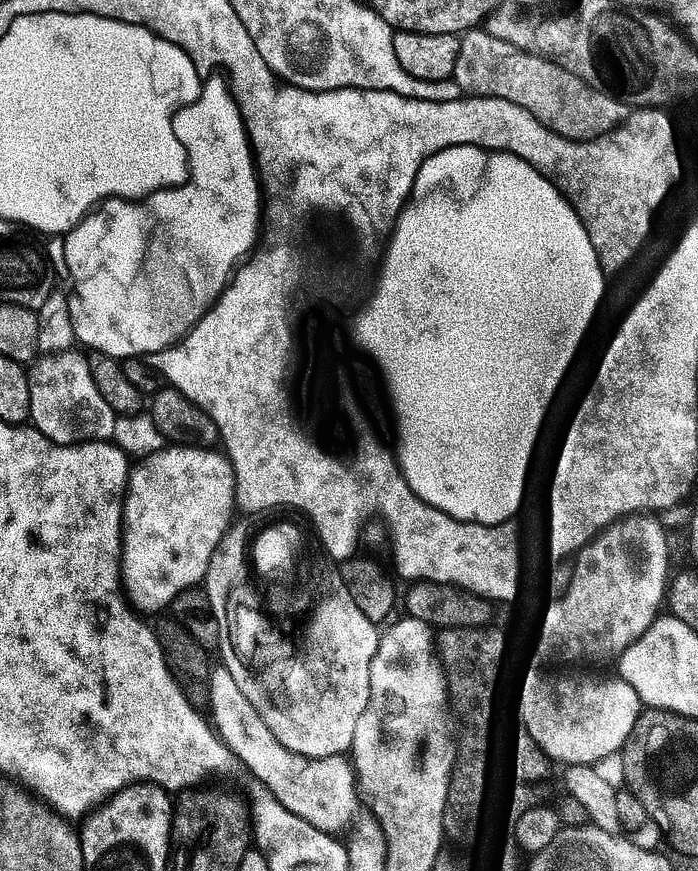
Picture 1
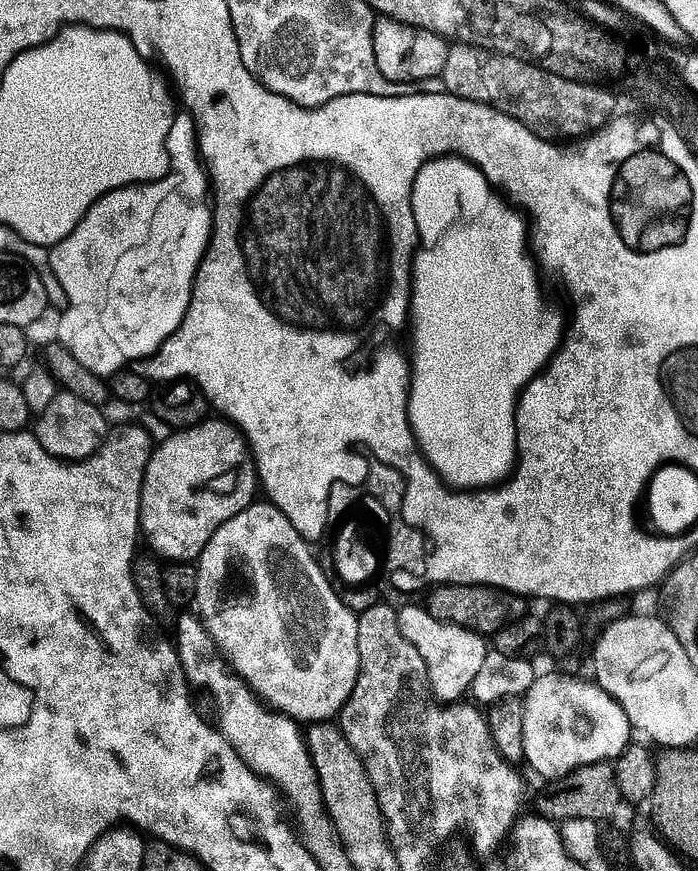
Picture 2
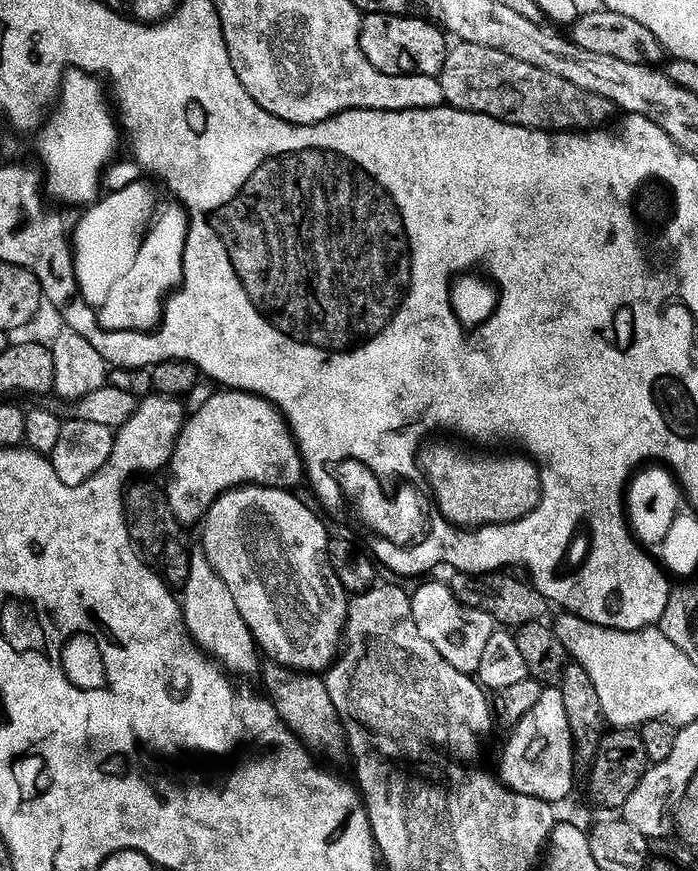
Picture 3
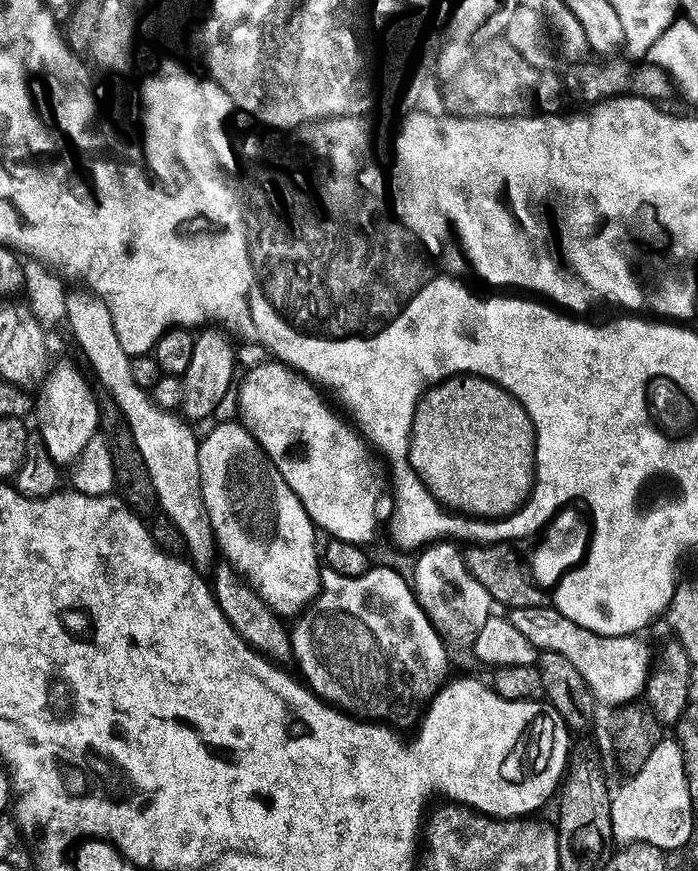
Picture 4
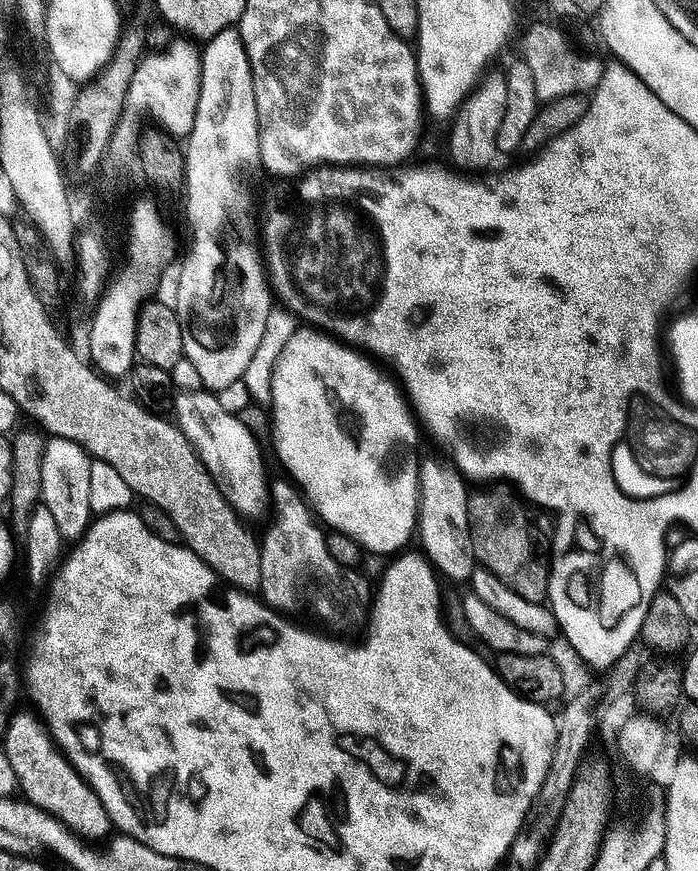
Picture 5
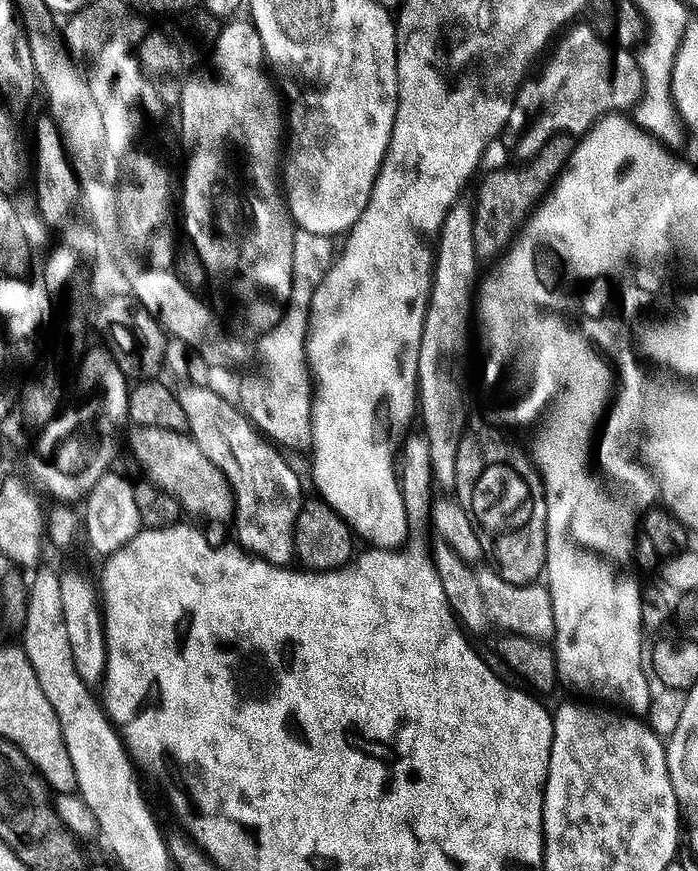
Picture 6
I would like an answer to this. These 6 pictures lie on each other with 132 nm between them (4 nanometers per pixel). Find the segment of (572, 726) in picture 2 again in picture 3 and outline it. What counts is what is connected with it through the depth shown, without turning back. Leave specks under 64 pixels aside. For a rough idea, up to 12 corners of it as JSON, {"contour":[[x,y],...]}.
{"contour":[[560,688],[504,744],[499,779],[559,805],[578,755]]}

